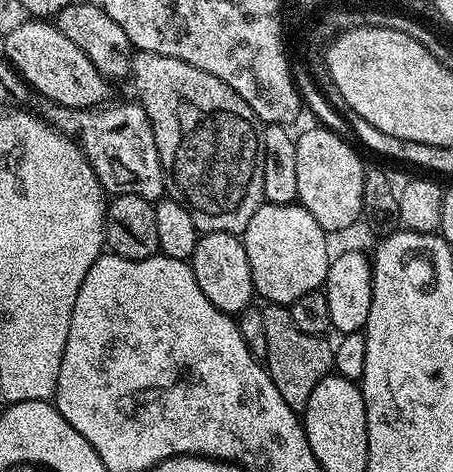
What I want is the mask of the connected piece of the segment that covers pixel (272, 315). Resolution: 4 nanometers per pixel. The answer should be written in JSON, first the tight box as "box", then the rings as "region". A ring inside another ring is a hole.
{"box":[261,303,333,412],"region":[[[269,303],[261,307],[261,312],[263,313],[263,330],[267,336],[267,353],[263,358],[263,366],[268,371],[275,389],[279,389],[279,397],[283,397],[283,401],[287,401],[287,405],[291,405],[293,411],[304,412],[307,401],[311,397],[311,389],[315,389],[315,385],[319,385],[319,381],[324,375],[333,371],[333,347],[331,343],[328,343],[328,338],[303,333],[303,329],[298,329],[295,321],[291,321],[288,306]]]}

